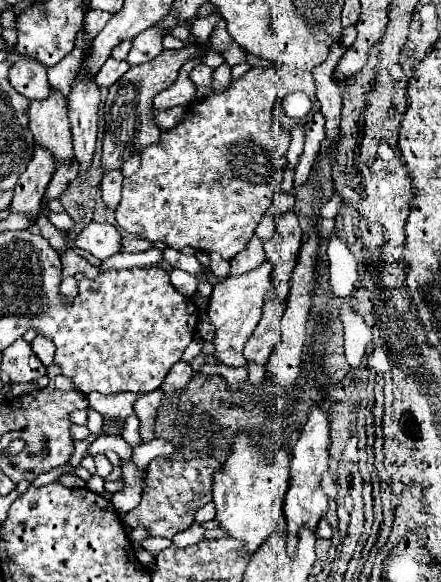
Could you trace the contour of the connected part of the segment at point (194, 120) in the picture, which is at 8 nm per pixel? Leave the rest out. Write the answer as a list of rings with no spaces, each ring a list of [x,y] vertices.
[[[273,66],[251,68],[229,90],[211,98],[195,100],[187,106],[185,120],[159,136],[159,144],[151,146],[151,154],[141,154],[141,168],[123,180],[121,202],[115,210],[119,226],[151,242],[165,242],[169,248],[181,250],[191,246],[201,252],[217,252],[223,260],[235,258],[247,248],[259,220],[271,206],[275,190],[281,182],[287,142],[273,138],[273,104],[281,98],[283,86]]]

